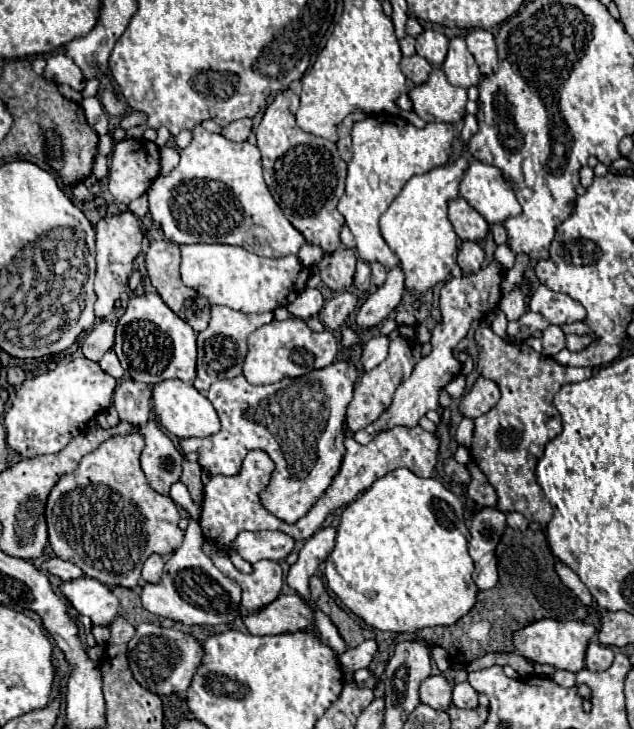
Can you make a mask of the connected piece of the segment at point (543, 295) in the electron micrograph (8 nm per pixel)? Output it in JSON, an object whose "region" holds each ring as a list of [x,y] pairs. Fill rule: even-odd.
{"region":[[[539,285],[533,291],[529,299],[529,309],[535,313],[541,313],[553,325],[575,323],[585,317],[585,309],[577,301],[573,301],[569,295],[555,293],[545,285]]]}

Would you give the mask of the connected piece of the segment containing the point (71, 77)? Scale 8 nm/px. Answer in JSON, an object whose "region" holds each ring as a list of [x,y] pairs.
{"region":[[[55,55],[55,57],[49,57],[47,61],[47,75],[45,79],[47,81],[55,81],[61,85],[61,83],[67,83],[71,85],[77,93],[83,93],[85,89],[85,77],[81,73],[81,69],[75,65],[73,59],[69,59],[67,55]]]}

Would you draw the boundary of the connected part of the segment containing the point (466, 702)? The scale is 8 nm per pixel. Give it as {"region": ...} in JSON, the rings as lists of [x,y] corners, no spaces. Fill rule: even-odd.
{"region":[[[465,681],[453,687],[453,703],[457,707],[465,707],[465,709],[473,709],[477,707],[477,691]]]}

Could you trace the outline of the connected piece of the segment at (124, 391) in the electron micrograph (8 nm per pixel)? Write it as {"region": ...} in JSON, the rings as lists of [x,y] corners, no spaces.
{"region":[[[123,379],[115,389],[113,405],[123,421],[145,425],[151,413],[151,387],[141,381]]]}

